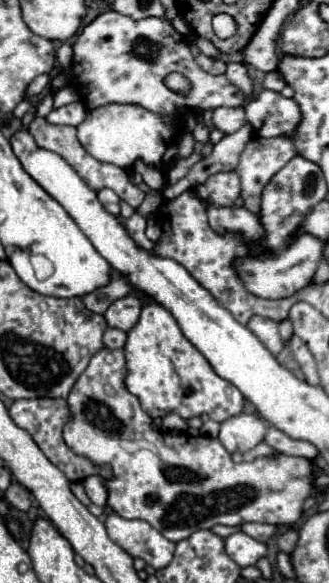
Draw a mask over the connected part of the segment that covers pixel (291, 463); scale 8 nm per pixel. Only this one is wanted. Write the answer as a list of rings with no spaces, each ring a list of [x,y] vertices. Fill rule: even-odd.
[[[101,349],[99,353],[95,353],[89,361],[89,367],[81,373],[81,377],[77,379],[77,383],[73,385],[69,397],[67,397],[67,403],[69,403],[69,411],[71,411],[71,419],[69,423],[65,423],[65,431],[63,431],[63,439],[65,443],[69,445],[69,449],[81,457],[87,457],[89,461],[97,463],[97,465],[109,465],[111,471],[113,471],[113,479],[105,479],[105,487],[107,487],[107,507],[113,509],[119,517],[123,519],[141,519],[141,521],[147,521],[153,529],[157,529],[165,539],[173,541],[173,543],[179,543],[181,539],[187,539],[189,535],[193,535],[197,529],[211,529],[213,525],[231,525],[231,527],[239,527],[247,521],[259,521],[259,523],[271,523],[271,525],[293,525],[299,517],[301,517],[301,507],[303,507],[303,501],[313,493],[313,485],[311,485],[311,461],[309,459],[301,459],[301,457],[287,457],[287,455],[279,455],[279,453],[273,453],[273,455],[267,455],[267,457],[259,457],[251,463],[233,463],[231,461],[231,454],[227,452],[227,449],[219,443],[219,439],[213,439],[213,437],[205,437],[205,435],[199,435],[199,437],[193,437],[193,435],[171,435],[171,447],[165,443],[163,435],[159,431],[155,431],[151,427],[151,417],[141,409],[139,405],[139,399],[135,395],[131,395],[123,383],[123,377],[125,377],[125,357],[123,357],[123,351],[121,349]],[[133,441],[149,441],[151,445],[149,447],[135,447]]]

